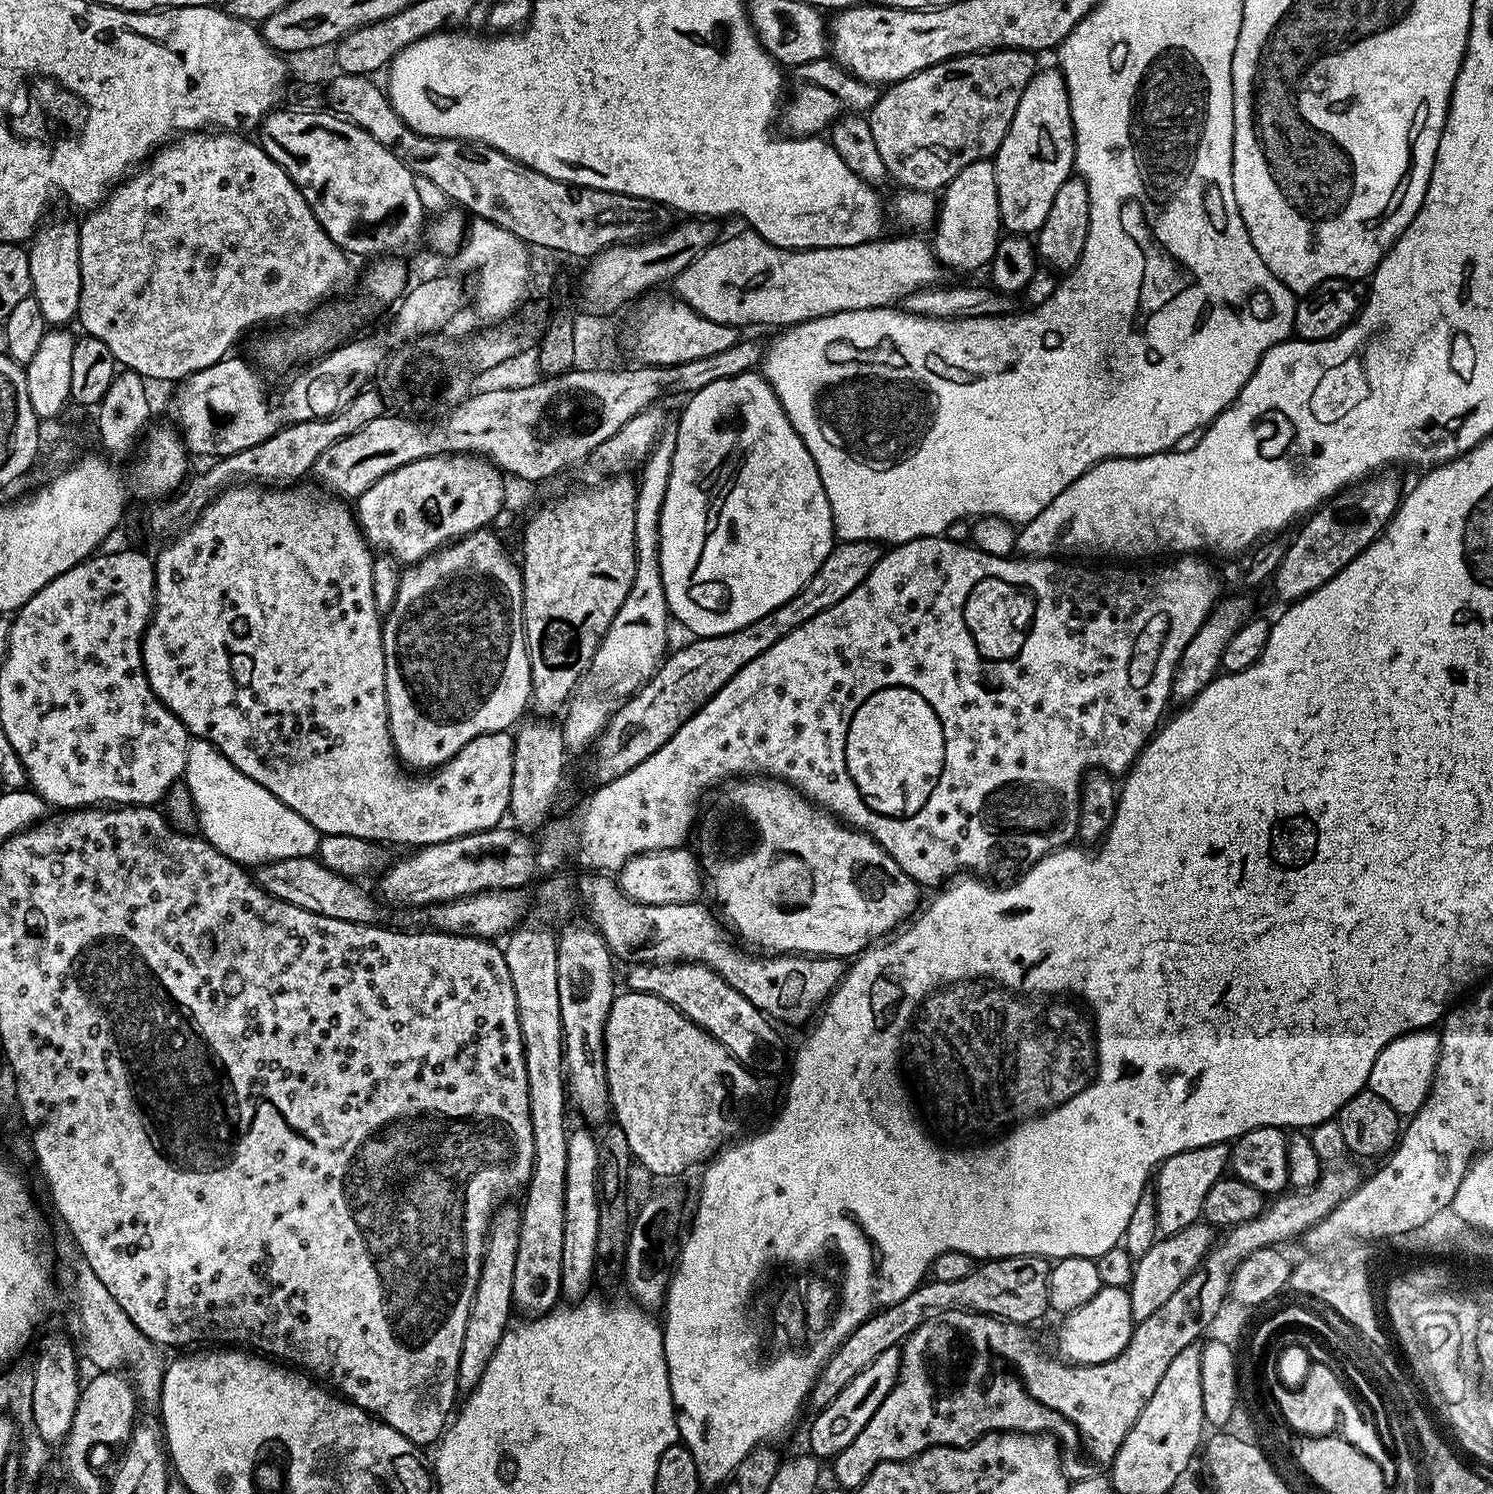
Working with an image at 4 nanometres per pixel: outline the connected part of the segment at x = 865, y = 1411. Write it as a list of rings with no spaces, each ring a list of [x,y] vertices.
[[[900,1348],[882,1350],[882,1354],[878,1354],[878,1358],[874,1358],[874,1362],[870,1362],[866,1370],[862,1370],[862,1374],[857,1374],[846,1385],[846,1390],[842,1390],[842,1394],[838,1394],[838,1398],[830,1402],[830,1406],[821,1408],[815,1413],[816,1417],[808,1428],[807,1451],[819,1458],[825,1456],[834,1458],[839,1452],[846,1450],[846,1446],[850,1446],[850,1442],[854,1442],[854,1438],[862,1434],[862,1426],[866,1426],[866,1422],[874,1418],[874,1410],[882,1406],[886,1394],[890,1394],[890,1390],[896,1385],[898,1373],[900,1373]]]

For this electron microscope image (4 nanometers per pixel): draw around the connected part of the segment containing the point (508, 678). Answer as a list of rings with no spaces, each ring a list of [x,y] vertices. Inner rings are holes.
[[[492,530],[472,532],[469,536],[452,541],[440,551],[433,552],[425,560],[405,567],[400,573],[398,594],[394,598],[394,606],[383,617],[382,631],[384,634],[388,725],[392,735],[392,745],[396,747],[396,757],[400,760],[401,765],[407,766],[409,769],[420,768],[412,770],[435,770],[454,758],[468,742],[474,742],[474,738],[495,736],[509,731],[521,719],[519,716],[524,711],[529,711],[532,699],[532,675],[530,674],[528,647],[524,637],[524,577],[521,569],[517,565],[516,568],[512,565],[512,560],[508,557],[503,542],[492,533]]]

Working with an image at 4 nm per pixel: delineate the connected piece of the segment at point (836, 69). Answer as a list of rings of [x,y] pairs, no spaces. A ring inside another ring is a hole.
[[[831,58],[806,62],[802,66],[791,69],[790,95],[782,108],[783,131],[793,138],[819,137],[824,127],[825,131],[849,114],[871,112],[872,107],[876,105],[877,95],[877,85],[856,79]]]

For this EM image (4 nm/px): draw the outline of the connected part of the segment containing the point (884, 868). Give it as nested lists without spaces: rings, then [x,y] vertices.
[[[736,778],[723,786],[717,787],[714,795],[716,797],[709,802],[708,809],[705,812],[703,809],[698,820],[698,836],[700,832],[699,870],[706,881],[707,891],[708,888],[712,891],[712,896],[716,899],[717,906],[720,907],[721,913],[719,912],[719,915],[722,917],[723,923],[733,933],[736,931],[745,940],[743,943],[749,949],[760,954],[795,954],[797,956],[815,956],[817,958],[855,958],[873,942],[895,933],[921,907],[921,885],[912,880],[910,874],[906,874],[906,870],[902,870],[902,866],[898,866],[898,862],[894,862],[894,858],[890,858],[890,854],[886,854],[886,850],[882,850],[882,846],[878,841],[872,839],[867,832],[857,830],[837,820],[831,812],[825,812],[824,809],[803,796],[801,792],[789,788],[783,780]]]

